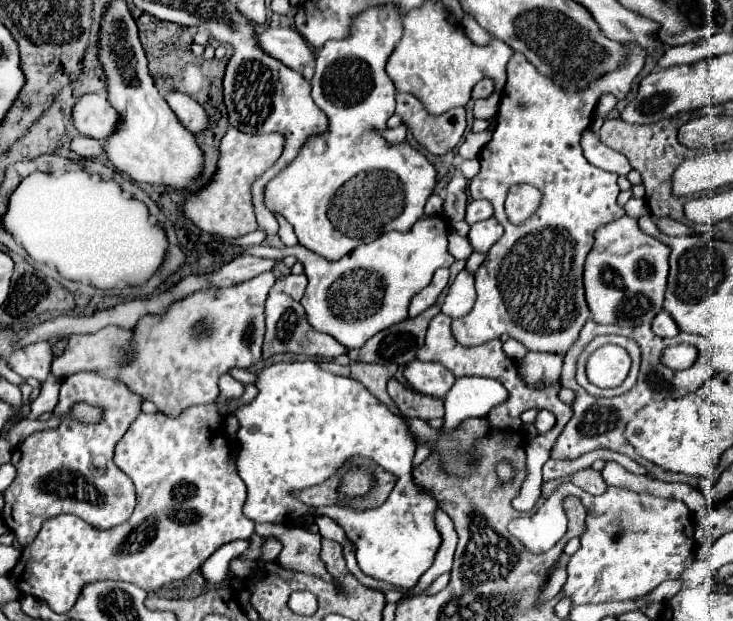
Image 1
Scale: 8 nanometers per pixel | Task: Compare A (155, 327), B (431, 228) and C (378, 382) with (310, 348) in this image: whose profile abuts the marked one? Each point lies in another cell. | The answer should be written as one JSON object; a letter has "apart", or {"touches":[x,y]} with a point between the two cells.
{"A":{"touches":[264,323]},"B":{"touches":[321,331]},"C":{"touches":[327,359]}}

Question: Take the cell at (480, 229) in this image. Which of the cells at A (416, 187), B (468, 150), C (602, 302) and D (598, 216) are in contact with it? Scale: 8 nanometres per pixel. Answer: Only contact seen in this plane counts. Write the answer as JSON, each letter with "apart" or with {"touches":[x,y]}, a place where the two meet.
{"A":"apart","B":"apart","C":"apart","D":{"touches":[500,236]}}

